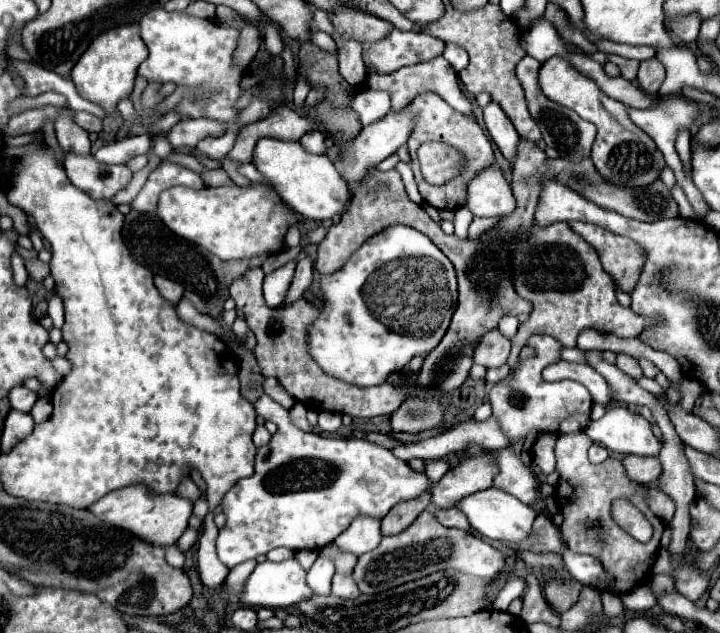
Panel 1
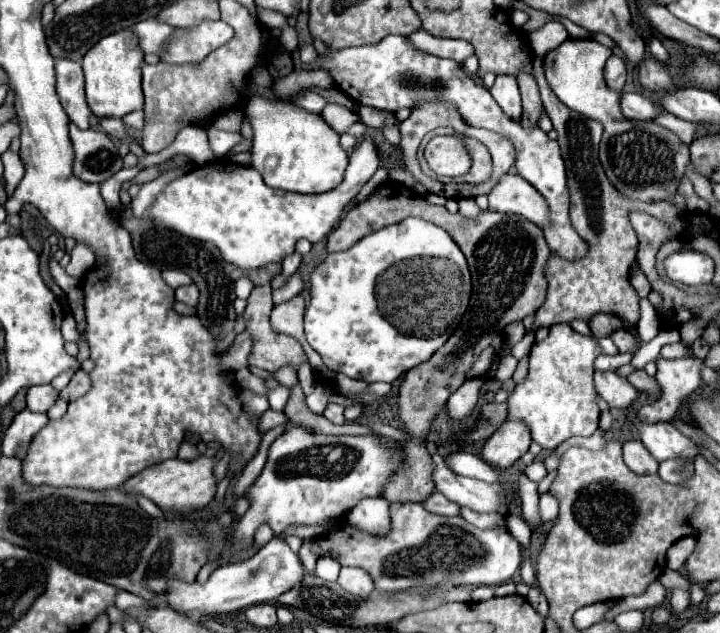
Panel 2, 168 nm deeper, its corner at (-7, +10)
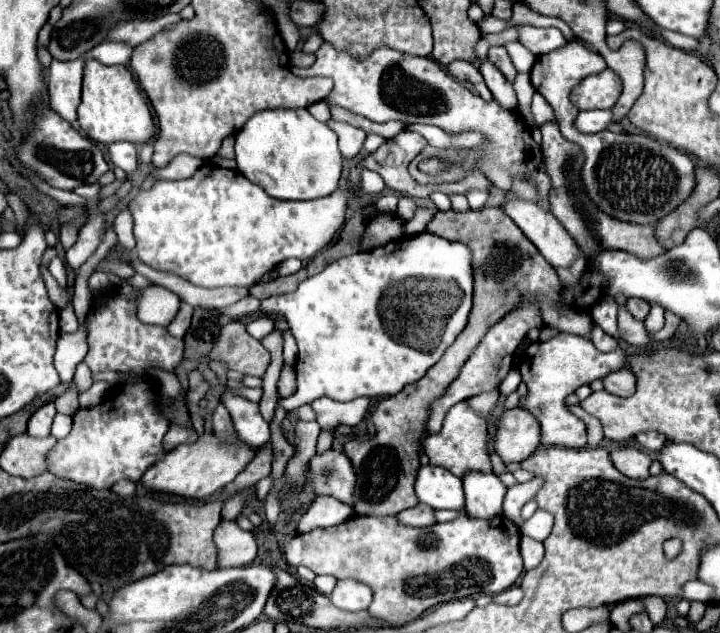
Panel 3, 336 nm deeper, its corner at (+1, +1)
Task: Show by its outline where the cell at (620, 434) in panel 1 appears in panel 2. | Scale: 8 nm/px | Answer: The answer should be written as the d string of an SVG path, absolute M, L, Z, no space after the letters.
M636 417L634 425L636 425L636 431L638 431L644 447L658 461L666 461L672 457L692 457L694 459L698 455L696 443L692 439L684 437L670 423L662 423L662 421L660 423L646 423L640 417Z

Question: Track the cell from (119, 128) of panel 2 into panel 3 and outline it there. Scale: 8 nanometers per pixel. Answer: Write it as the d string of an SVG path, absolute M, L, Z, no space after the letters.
M116 142L110 146L110 160L114 166L132 174L138 170L138 148L128 142Z

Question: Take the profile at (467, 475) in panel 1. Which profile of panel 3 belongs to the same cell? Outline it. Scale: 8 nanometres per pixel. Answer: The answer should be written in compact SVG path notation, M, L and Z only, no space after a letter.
M512 408L502 414L496 432L496 454L504 464L528 458L540 444L540 424L526 408Z

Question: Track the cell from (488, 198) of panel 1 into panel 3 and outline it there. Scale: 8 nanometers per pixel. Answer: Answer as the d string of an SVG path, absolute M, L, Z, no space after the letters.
M506 200L502 204L502 208L510 214L510 218L514 218L514 222L520 226L520 230L536 244L536 248L542 252L542 256L556 268L570 268L574 260L584 258L584 252L580 250L580 246L574 242L574 238L564 230L564 226L554 218L552 212L546 212L542 206L528 202L528 200Z

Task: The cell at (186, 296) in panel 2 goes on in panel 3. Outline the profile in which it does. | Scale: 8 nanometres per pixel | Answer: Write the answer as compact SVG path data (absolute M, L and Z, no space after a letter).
M182 302L178 316L176 316L176 318L174 318L174 322L170 322L170 326L168 326L168 332L170 332L174 338L184 338L184 334L186 334L186 330L188 330L188 326L190 326L192 314L194 314L194 308L192 308L190 304Z

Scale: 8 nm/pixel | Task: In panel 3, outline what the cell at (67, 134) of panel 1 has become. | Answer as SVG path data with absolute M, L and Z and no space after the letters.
M52 60L48 72L48 102L50 108L56 110L66 122L76 120L76 108L80 104L82 92L82 74L84 74L84 60L60 62Z

